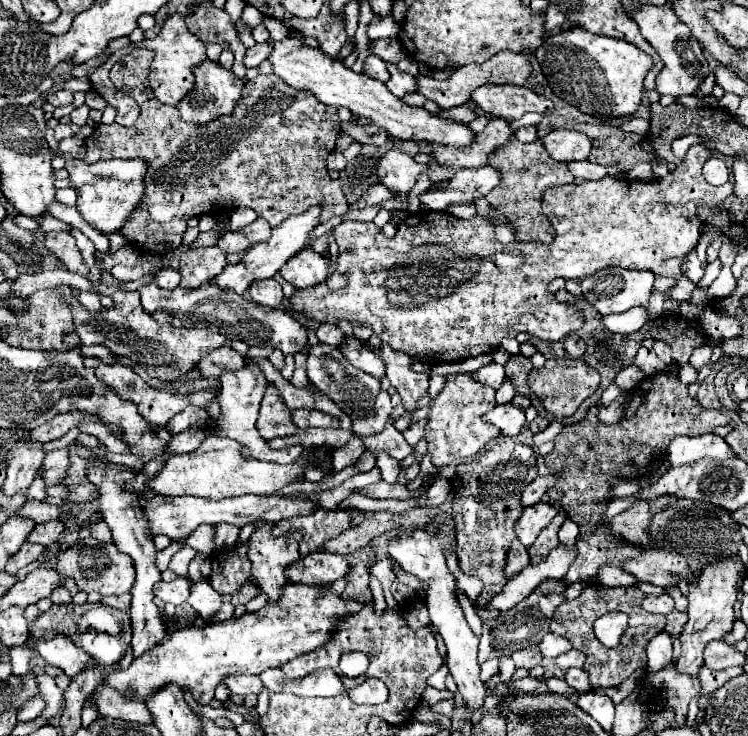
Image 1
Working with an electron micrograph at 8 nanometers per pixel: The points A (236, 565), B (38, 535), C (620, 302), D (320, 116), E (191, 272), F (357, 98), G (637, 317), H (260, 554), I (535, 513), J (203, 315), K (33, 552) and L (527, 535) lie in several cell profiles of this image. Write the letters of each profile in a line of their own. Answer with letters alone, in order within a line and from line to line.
A
B
C
D
E
F
G
H
I L
J
K

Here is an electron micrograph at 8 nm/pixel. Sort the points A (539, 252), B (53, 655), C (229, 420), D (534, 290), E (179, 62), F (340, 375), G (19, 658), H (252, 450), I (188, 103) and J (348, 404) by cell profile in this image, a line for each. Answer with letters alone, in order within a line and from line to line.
A D
B
C H
E
F J
G
I

